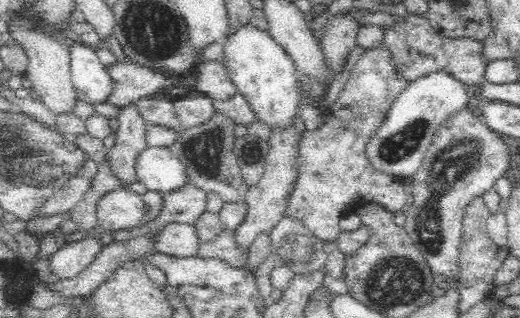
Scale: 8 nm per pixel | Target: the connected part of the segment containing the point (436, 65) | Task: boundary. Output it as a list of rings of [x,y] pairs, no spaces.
[[[409,16],[402,21],[396,18],[396,24],[383,29],[383,46],[394,57],[396,69],[410,79],[410,82],[437,70],[446,70],[464,84],[477,84],[484,80],[484,72],[488,66],[488,57],[484,53],[484,43],[470,37],[448,38],[438,34],[429,24],[426,17]]]

